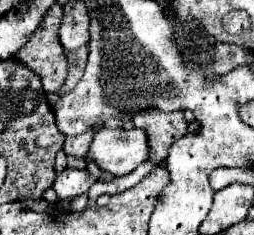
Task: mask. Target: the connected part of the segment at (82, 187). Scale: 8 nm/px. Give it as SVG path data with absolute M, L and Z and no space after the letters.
M66 167L54 181L52 189L56 191L58 199L74 199L78 195L88 193L88 189L94 185L92 175L86 169L70 169Z

